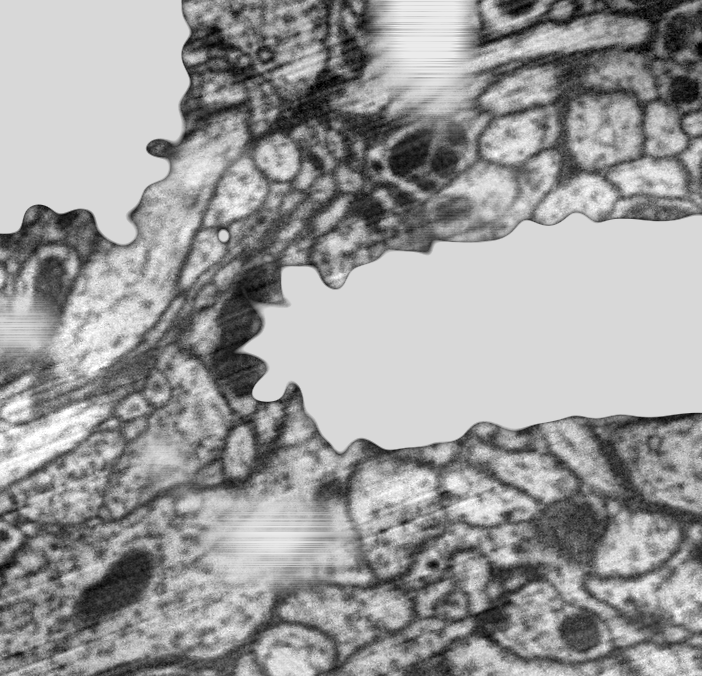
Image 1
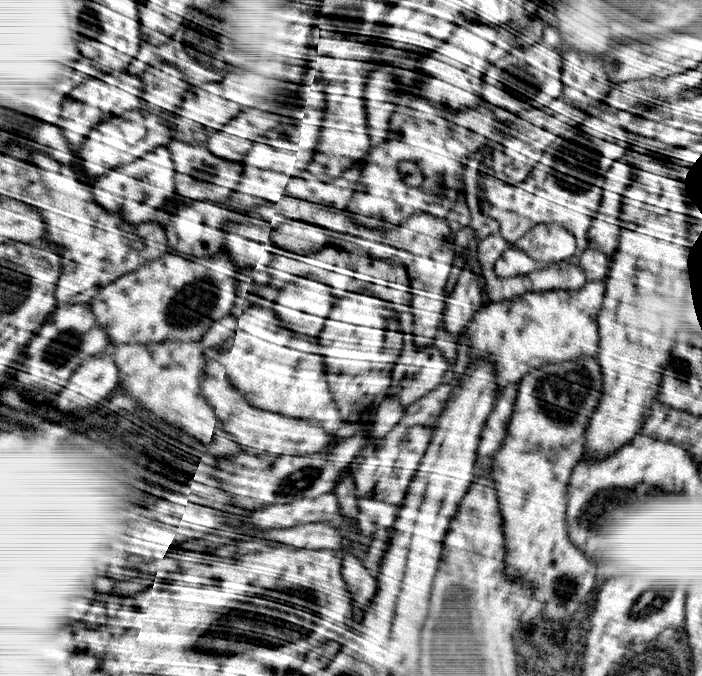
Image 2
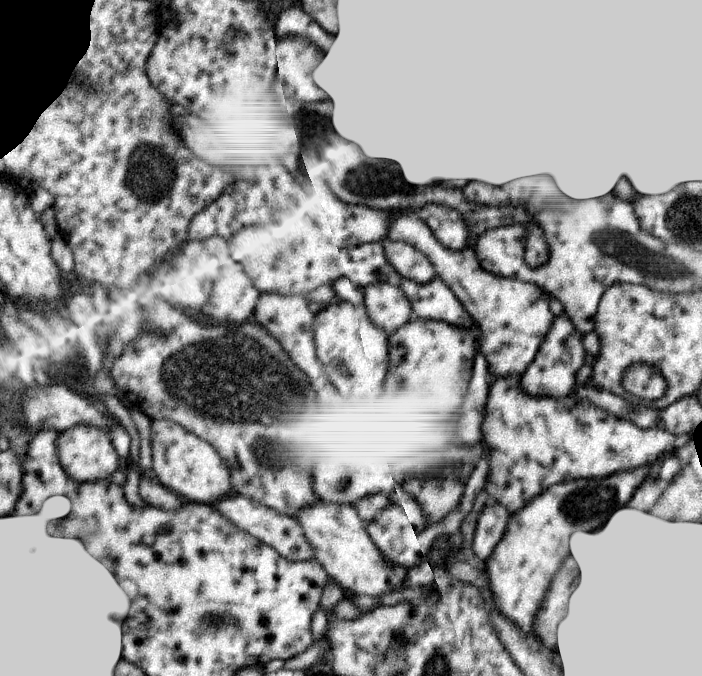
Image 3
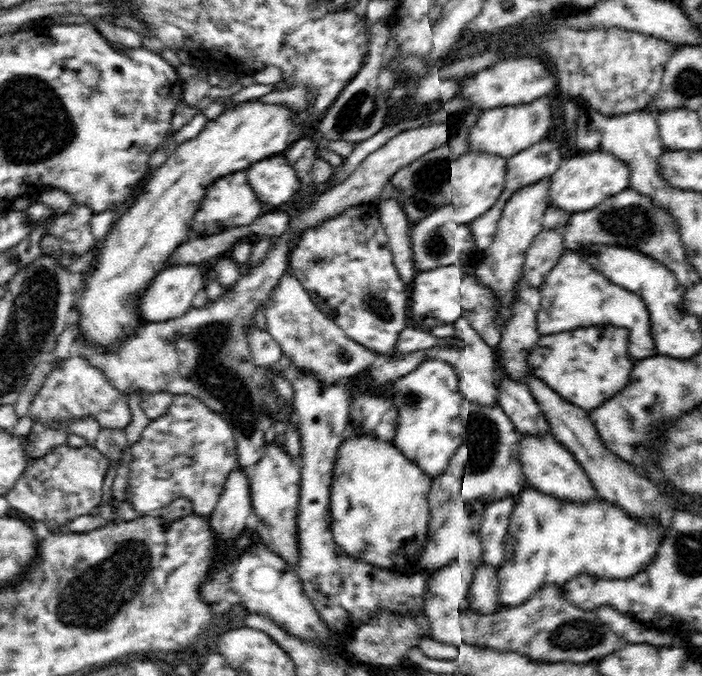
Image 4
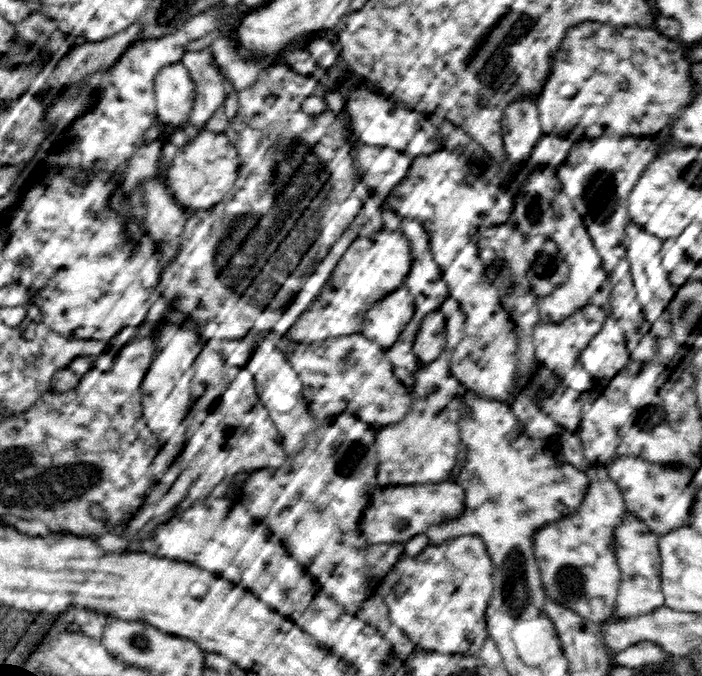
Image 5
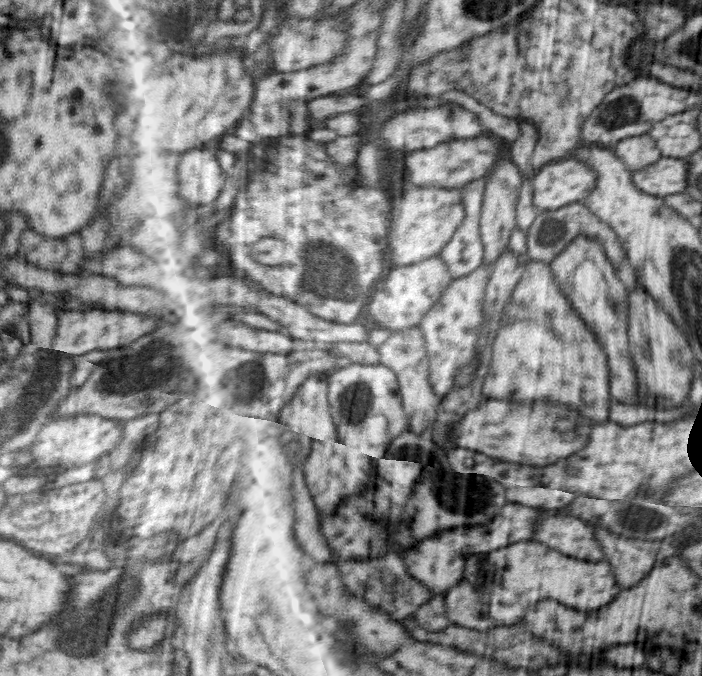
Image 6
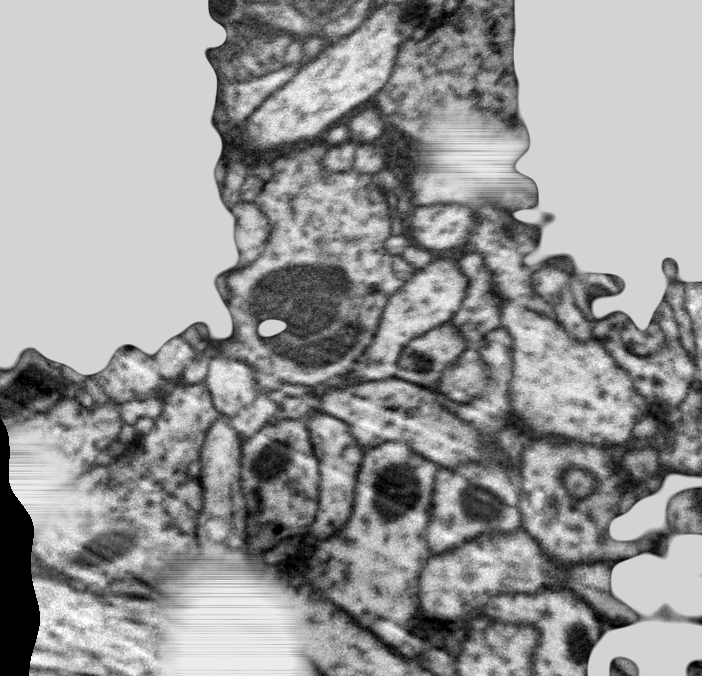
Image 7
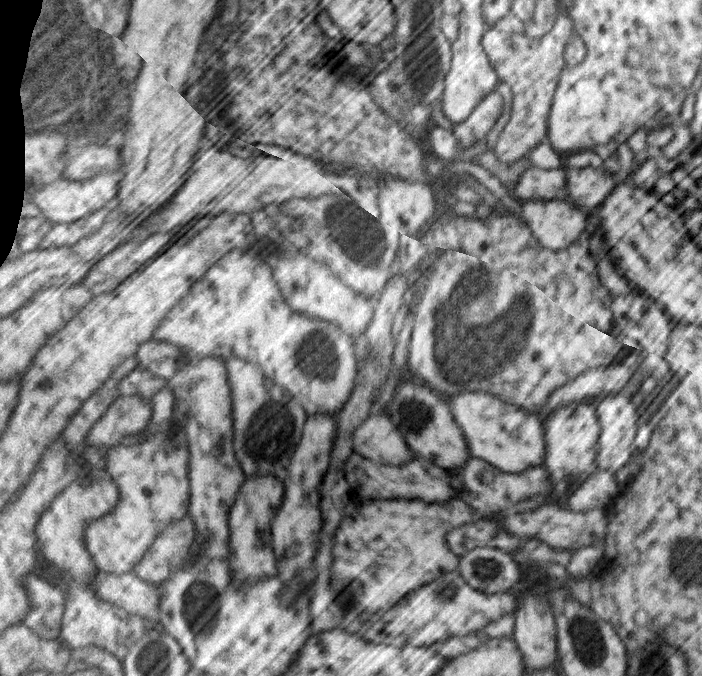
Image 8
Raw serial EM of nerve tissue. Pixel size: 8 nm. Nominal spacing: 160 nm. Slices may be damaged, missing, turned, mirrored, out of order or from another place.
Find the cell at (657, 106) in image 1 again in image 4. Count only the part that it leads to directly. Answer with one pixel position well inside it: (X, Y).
(681, 131)

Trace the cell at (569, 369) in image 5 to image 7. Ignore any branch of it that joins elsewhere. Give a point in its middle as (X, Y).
(642, 339)

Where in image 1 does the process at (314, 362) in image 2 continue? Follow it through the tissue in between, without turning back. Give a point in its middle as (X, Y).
(478, 196)

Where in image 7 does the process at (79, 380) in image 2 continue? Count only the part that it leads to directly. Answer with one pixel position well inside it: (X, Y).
(441, 228)

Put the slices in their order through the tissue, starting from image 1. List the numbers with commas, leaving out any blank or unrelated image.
1, 4, 6, 8, 7, 5, 3, 2

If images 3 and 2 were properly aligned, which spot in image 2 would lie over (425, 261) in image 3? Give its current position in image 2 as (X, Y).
(311, 238)

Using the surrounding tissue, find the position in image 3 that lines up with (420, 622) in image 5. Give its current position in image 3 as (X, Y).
(676, 376)

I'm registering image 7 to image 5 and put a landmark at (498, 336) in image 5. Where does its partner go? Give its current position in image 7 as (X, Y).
(552, 366)

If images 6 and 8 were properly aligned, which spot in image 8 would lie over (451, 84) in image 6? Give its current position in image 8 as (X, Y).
(656, 479)

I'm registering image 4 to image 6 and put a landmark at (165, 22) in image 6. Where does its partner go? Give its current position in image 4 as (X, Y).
(236, 49)

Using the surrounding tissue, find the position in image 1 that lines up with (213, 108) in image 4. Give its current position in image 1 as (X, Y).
(201, 89)

